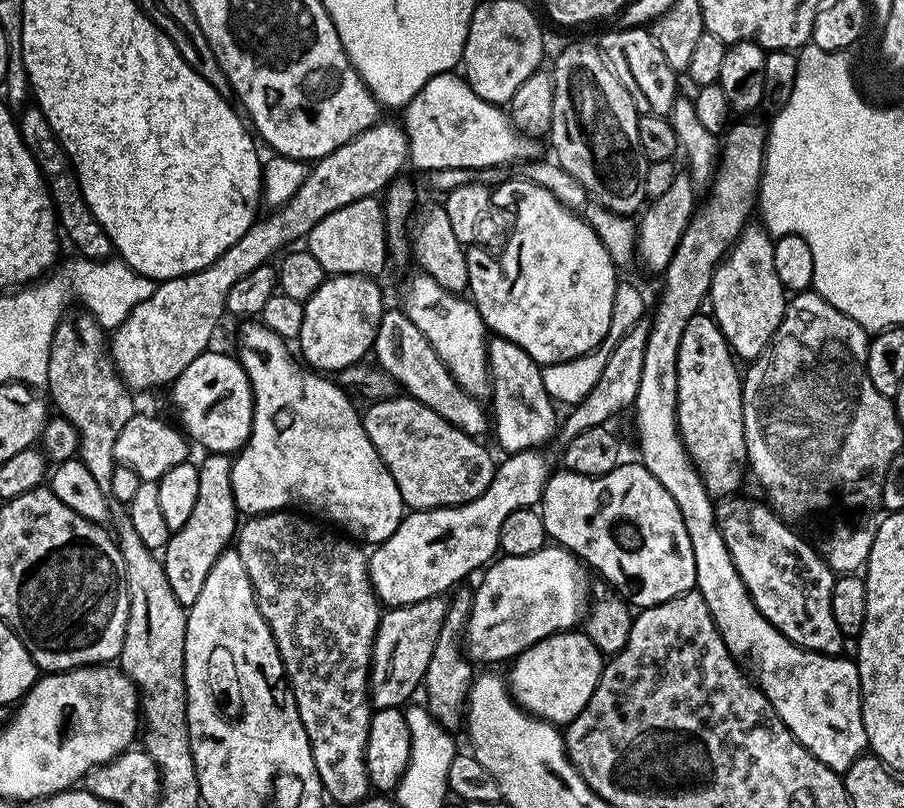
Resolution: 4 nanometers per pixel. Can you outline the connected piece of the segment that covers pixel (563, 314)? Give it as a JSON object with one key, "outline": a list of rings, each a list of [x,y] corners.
{"outline":[[[513,178],[500,184],[494,188],[492,192],[492,200],[496,203],[497,208],[501,210],[509,210],[516,215],[516,225],[511,225],[510,235],[507,237],[506,243],[503,245],[504,253],[500,256],[500,264],[496,260],[491,260],[489,253],[479,246],[472,246],[467,249],[468,253],[468,286],[467,291],[470,293],[470,299],[476,305],[478,314],[484,320],[485,329],[489,333],[501,336],[503,340],[514,342],[518,346],[522,346],[522,350],[526,350],[526,354],[530,354],[530,358],[534,358],[534,362],[541,366],[549,364],[565,364],[568,360],[573,360],[579,356],[584,356],[587,352],[593,352],[606,338],[606,334],[610,330],[610,318],[612,317],[612,307],[614,306],[614,294],[616,293],[616,285],[618,283],[618,268],[612,263],[610,254],[607,253],[606,246],[599,240],[598,234],[589,224],[589,221],[582,215],[575,216],[573,209],[569,205],[560,201],[548,189],[544,189],[540,185],[532,184],[525,178]]]}

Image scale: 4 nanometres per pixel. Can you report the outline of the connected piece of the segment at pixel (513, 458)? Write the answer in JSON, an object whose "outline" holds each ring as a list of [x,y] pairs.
{"outline":[[[525,448],[505,455],[496,465],[496,475],[490,486],[465,504],[458,504],[454,508],[425,508],[412,510],[401,520],[398,530],[389,540],[383,540],[375,545],[370,552],[370,571],[372,574],[372,588],[381,605],[388,608],[406,606],[414,602],[422,602],[426,598],[444,596],[451,593],[471,572],[479,573],[481,569],[492,563],[500,552],[500,535],[502,522],[506,517],[514,514],[514,510],[536,508],[541,503],[544,488],[552,477],[554,465],[550,457],[540,448]]]}

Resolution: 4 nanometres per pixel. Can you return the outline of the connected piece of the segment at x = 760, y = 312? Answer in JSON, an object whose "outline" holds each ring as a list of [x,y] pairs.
{"outline":[[[762,226],[752,227],[745,227],[735,244],[732,245],[728,255],[714,270],[714,278],[707,295],[710,304],[712,300],[712,309],[710,309],[712,319],[722,330],[729,348],[744,362],[757,360],[766,350],[766,346],[780,328],[786,303],[786,290],[782,286],[782,282],[778,282],[778,270],[774,270],[773,237],[769,236]]]}

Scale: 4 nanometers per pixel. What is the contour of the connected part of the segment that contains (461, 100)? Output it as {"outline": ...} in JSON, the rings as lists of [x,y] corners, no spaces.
{"outline":[[[443,72],[430,78],[430,82],[426,82],[426,86],[422,86],[422,90],[418,90],[415,98],[404,105],[402,115],[404,115],[402,127],[404,133],[408,135],[410,160],[413,165],[416,163],[420,170],[446,170],[447,167],[512,166],[515,165],[515,160],[533,161],[538,156],[538,152],[536,152],[537,141],[531,136],[517,132],[507,111],[499,104],[491,104],[478,98],[478,94],[474,94],[468,81],[460,74]]]}

